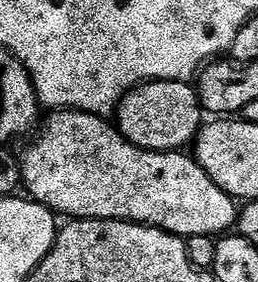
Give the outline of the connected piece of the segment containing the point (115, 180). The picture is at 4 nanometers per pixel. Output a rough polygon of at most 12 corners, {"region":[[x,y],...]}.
{"region":[[55,109],[19,159],[63,217],[184,240],[237,201],[183,151],[146,151],[101,115]]}

